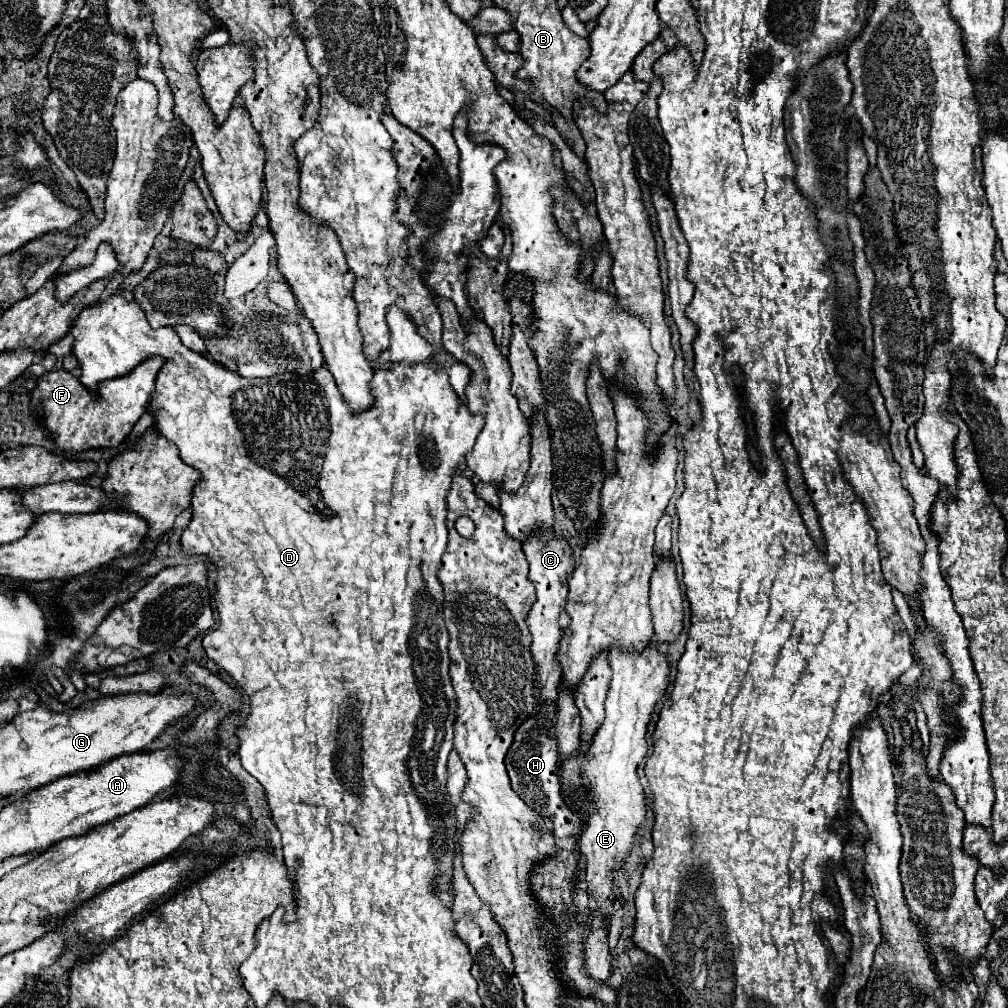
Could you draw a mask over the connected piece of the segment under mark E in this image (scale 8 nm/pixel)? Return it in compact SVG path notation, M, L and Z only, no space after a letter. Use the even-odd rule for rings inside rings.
M654 642L648 644L644 652L636 652L636 656L632 656L632 652L616 652L616 648L612 648L610 666L614 676L606 698L606 718L594 736L588 762L584 764L584 786L594 794L596 806L586 820L588 824L582 832L584 836L580 836L584 870L578 868L576 872L576 876L582 872L586 878L586 892L592 900L590 908L600 910L604 916L614 912L614 904L618 900L616 874L620 874L622 866L628 862L636 834L646 822L648 804L636 770L648 752L644 734L656 702L666 692L670 674L666 654Z

